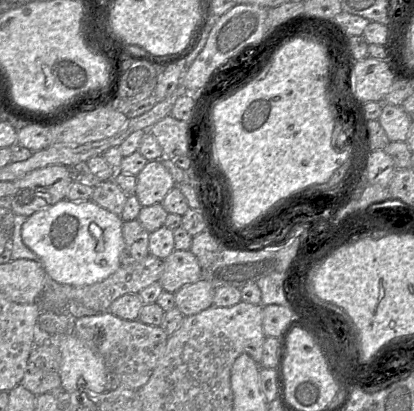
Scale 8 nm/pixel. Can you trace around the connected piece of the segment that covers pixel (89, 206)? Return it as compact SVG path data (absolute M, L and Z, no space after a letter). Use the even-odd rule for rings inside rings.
M65 198L29 216L22 226L22 241L39 257L50 281L88 286L105 280L120 268L124 250L123 223L119 215L92 200L71 201ZM91 223L102 229L99 239L90 234Z

